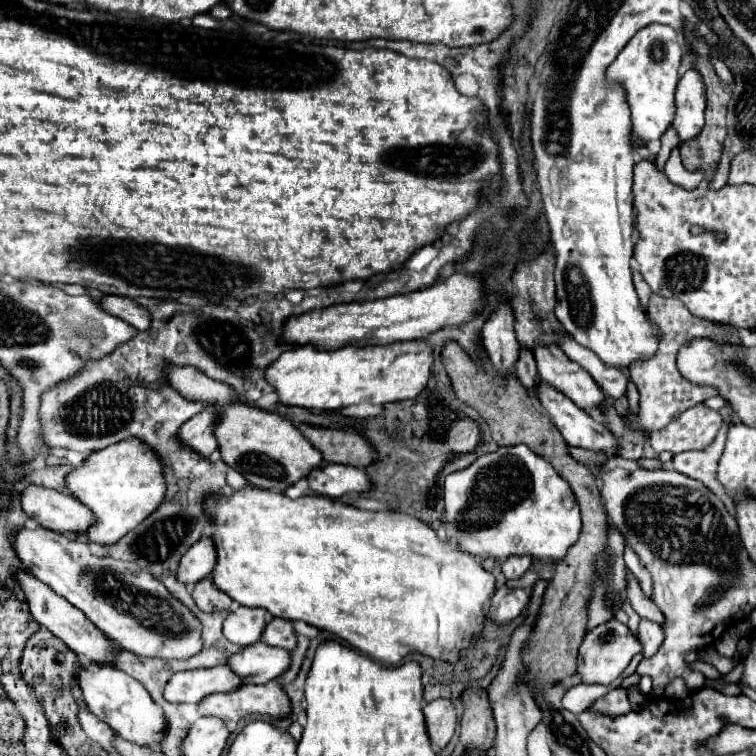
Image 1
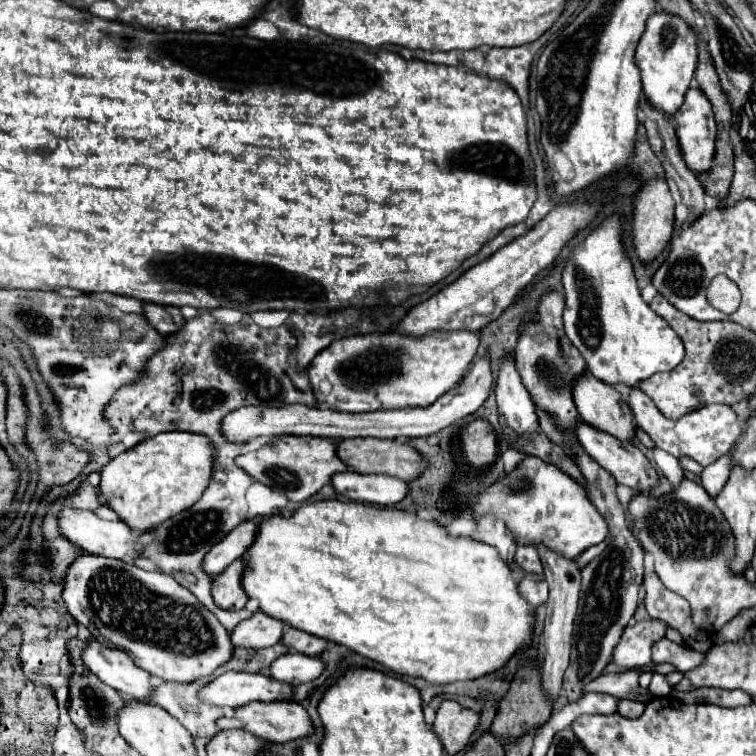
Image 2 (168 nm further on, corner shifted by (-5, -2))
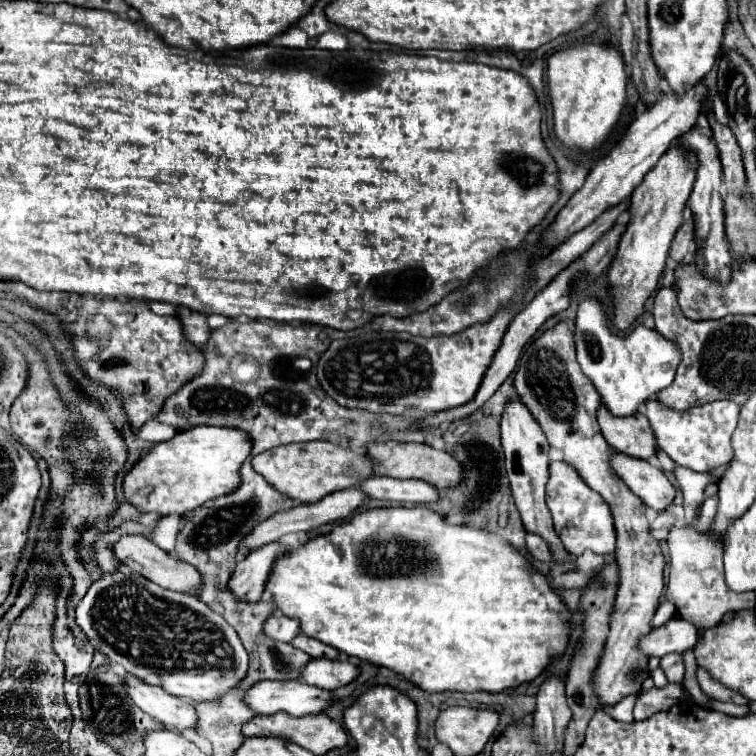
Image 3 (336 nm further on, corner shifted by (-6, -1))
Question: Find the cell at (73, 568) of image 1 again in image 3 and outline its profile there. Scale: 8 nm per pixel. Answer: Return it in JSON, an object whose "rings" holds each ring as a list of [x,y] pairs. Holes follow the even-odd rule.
{"rings":[[[120,571],[104,573],[78,603],[76,623],[102,655],[122,665],[126,673],[146,681],[148,685],[158,685],[174,697],[184,697],[198,703],[218,701],[230,689],[238,687],[248,673],[248,653],[238,633],[218,613],[194,595],[162,589],[144,577],[128,579]]]}

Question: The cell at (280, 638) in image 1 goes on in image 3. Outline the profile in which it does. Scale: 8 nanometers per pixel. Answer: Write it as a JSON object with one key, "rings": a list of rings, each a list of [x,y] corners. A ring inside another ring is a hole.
{"rings":[[[304,633],[298,635],[294,641],[292,641],[298,649],[302,649],[304,653],[308,653],[312,659],[338,659],[340,651],[318,641],[318,639],[312,639],[312,637],[306,637]]]}

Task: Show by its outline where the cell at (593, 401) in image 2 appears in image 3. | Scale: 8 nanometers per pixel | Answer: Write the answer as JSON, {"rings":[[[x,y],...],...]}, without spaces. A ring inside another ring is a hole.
{"rings":[[[602,405],[598,409],[598,423],[614,451],[644,461],[656,455],[658,447],[654,441],[654,431],[642,413],[636,413],[634,417],[614,417]]]}

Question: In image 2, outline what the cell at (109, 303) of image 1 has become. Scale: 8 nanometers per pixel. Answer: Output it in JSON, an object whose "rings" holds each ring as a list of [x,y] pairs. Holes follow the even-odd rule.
{"rings":[[[143,304],[143,314],[145,314],[147,322],[151,322],[151,326],[155,330],[159,330],[161,336],[167,336],[171,332],[177,332],[179,326],[183,324],[181,312],[177,308],[171,308],[171,306]]]}

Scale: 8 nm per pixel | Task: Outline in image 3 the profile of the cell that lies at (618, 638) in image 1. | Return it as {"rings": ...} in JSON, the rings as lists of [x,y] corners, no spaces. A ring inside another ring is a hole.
{"rings":[[[672,617],[662,627],[652,629],[640,639],[640,651],[648,657],[664,657],[668,653],[684,653],[694,649],[702,639],[698,627],[680,617]]]}

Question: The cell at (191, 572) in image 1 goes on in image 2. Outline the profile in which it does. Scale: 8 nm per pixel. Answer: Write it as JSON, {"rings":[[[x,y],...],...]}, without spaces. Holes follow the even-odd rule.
{"rings":[[[247,520],[247,522],[241,522],[237,528],[233,528],[225,538],[221,538],[221,542],[213,544],[203,562],[205,574],[209,574],[209,578],[215,578],[233,560],[241,558],[245,554],[245,548],[253,542],[255,530],[257,530],[257,522]]]}

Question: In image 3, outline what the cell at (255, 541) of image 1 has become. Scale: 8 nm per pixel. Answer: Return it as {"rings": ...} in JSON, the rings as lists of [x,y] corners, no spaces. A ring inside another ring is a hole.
{"rings":[[[388,507],[388,509],[370,509],[354,515],[348,523],[338,525],[330,535],[318,535],[310,539],[306,545],[290,551],[286,557],[280,557],[268,581],[268,591],[272,593],[276,607],[286,617],[300,621],[304,635],[310,635],[326,645],[332,645],[334,649],[340,649],[350,657],[358,657],[362,661],[388,667],[430,693],[438,691],[500,693],[504,689],[514,689],[522,683],[530,683],[548,667],[550,661],[560,659],[564,655],[572,633],[572,615],[566,603],[548,585],[546,577],[532,569],[528,559],[520,555],[520,551],[514,545],[510,545],[506,539],[492,537],[480,529],[448,525],[444,523],[442,515],[438,515],[428,507]]]}

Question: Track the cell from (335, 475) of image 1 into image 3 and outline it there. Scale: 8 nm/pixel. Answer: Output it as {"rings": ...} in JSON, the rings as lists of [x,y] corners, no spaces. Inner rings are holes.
{"rings":[[[370,477],[360,485],[360,489],[370,499],[384,499],[384,501],[398,501],[398,503],[434,503],[438,501],[438,489],[426,481],[402,481],[390,477]]]}

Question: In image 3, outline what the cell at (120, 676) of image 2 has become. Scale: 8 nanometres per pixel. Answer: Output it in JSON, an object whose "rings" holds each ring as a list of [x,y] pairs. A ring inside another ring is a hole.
{"rings":[[[128,675],[126,691],[142,711],[164,723],[168,729],[178,733],[186,729],[196,729],[196,711],[190,701],[172,697],[162,687],[146,685],[132,675]]]}

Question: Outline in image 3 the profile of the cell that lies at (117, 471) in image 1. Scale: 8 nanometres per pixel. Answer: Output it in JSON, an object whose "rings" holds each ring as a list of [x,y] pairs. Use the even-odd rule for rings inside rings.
{"rings":[[[200,425],[186,429],[170,441],[156,443],[124,479],[124,497],[142,513],[186,515],[242,483],[240,467],[252,451],[252,439],[234,427]]]}

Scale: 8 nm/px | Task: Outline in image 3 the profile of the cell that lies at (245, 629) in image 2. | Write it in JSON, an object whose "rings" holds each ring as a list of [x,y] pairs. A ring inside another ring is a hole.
{"rings":[[[272,615],[266,623],[264,623],[264,631],[276,639],[276,641],[286,641],[290,643],[294,637],[300,635],[300,621],[298,619],[290,619],[290,617],[276,617]]]}

